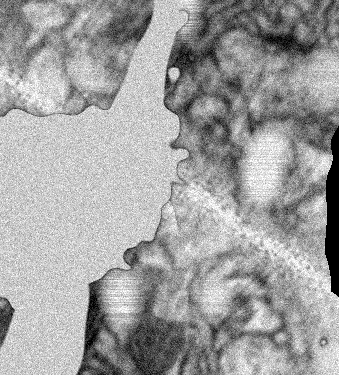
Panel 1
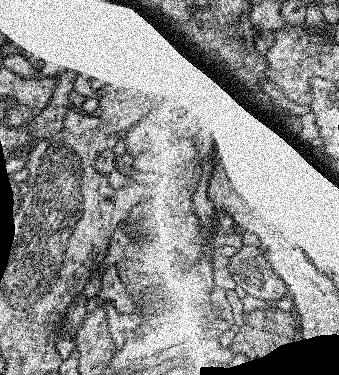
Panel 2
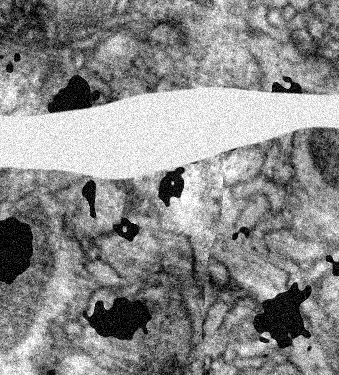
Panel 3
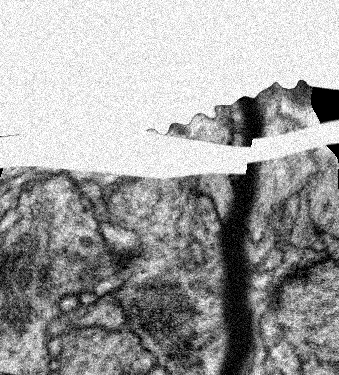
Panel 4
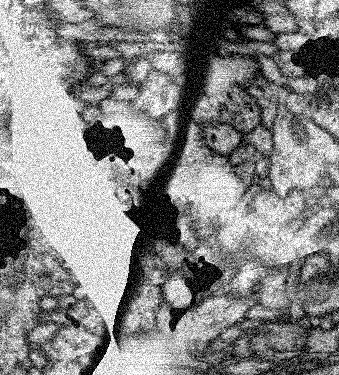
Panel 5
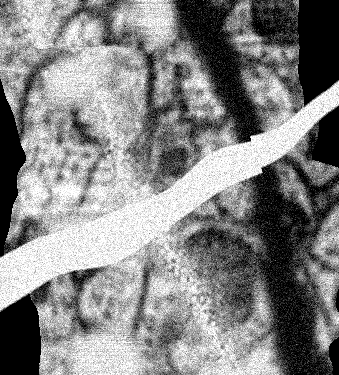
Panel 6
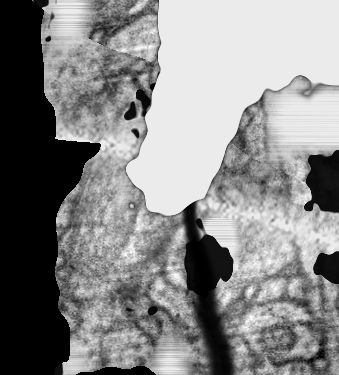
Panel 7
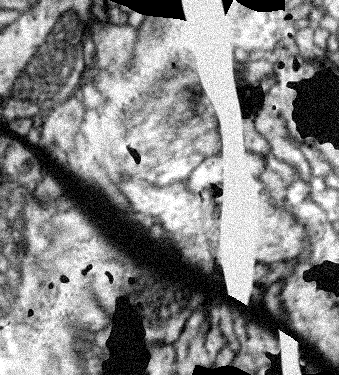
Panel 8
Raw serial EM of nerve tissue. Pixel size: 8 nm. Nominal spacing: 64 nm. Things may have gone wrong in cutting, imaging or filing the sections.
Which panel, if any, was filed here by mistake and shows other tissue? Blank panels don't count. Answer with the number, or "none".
6

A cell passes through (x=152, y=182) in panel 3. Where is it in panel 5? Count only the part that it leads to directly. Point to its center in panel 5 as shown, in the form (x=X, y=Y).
(x=158, y=96)

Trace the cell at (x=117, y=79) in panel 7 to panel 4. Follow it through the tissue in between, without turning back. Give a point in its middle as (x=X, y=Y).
(x=56, y=221)

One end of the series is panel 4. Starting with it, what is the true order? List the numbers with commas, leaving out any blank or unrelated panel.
4, 5, 3, 2, 8, 1, 7

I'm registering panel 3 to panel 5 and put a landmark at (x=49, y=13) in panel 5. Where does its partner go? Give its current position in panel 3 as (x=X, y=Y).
(x=43, y=15)

